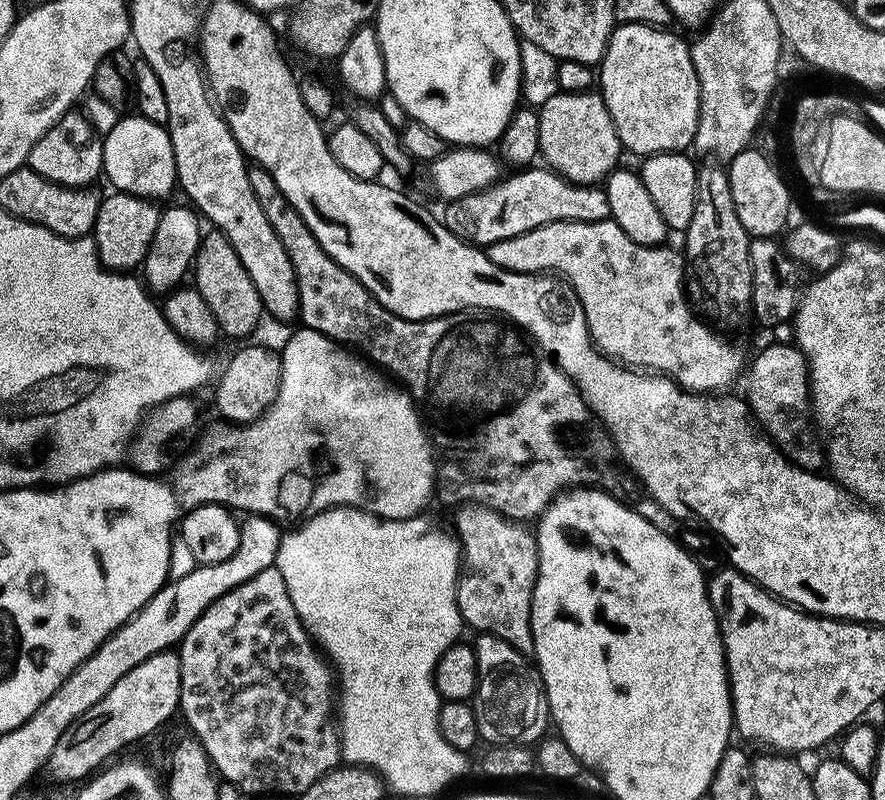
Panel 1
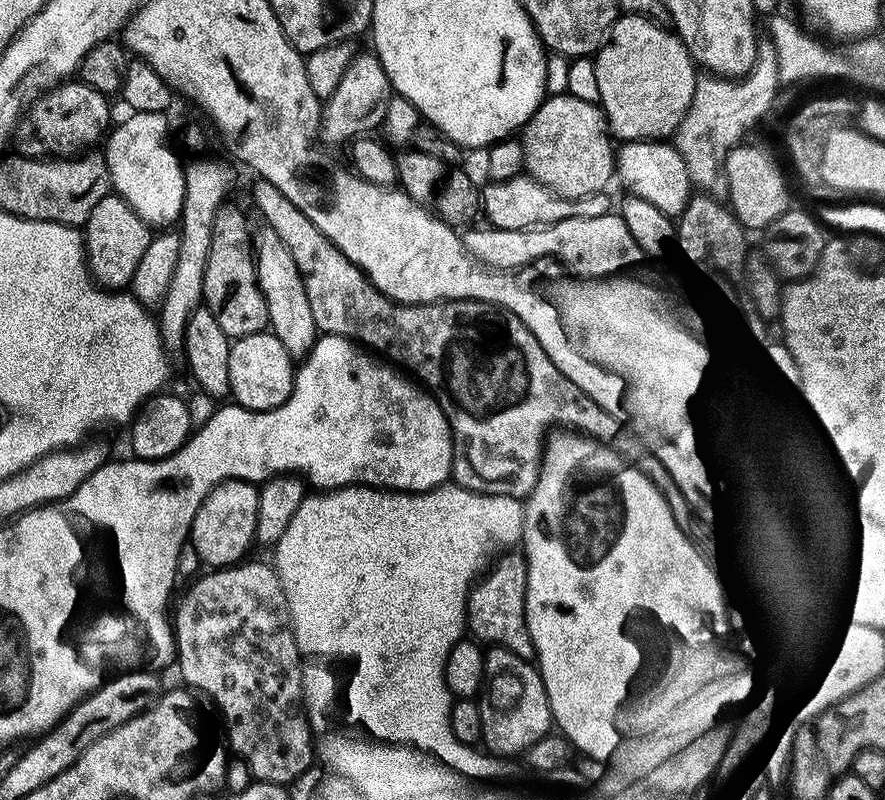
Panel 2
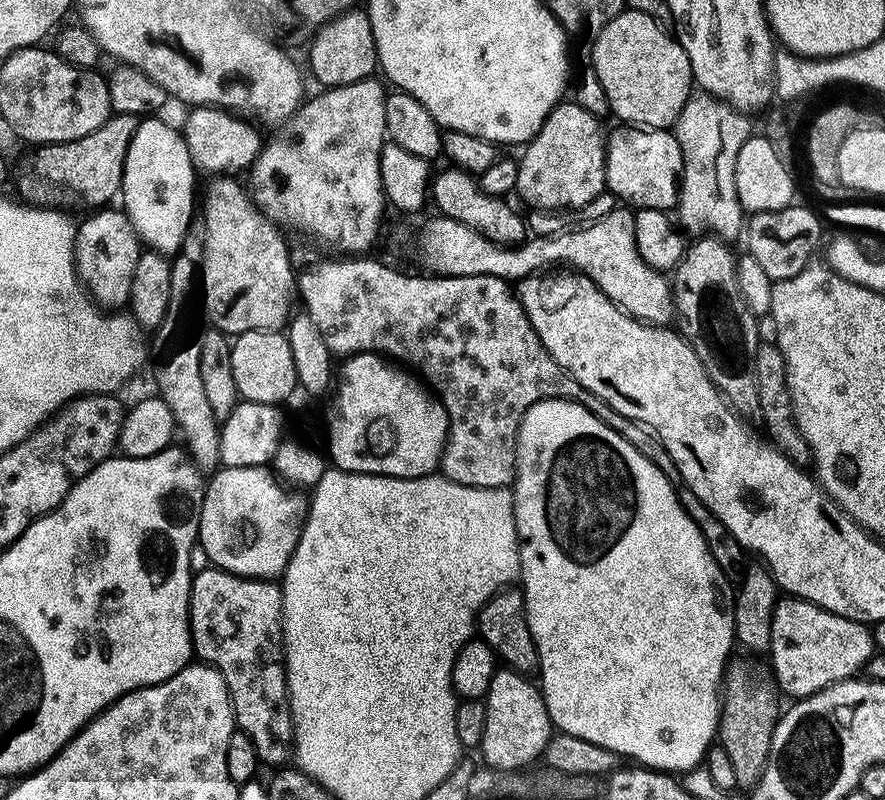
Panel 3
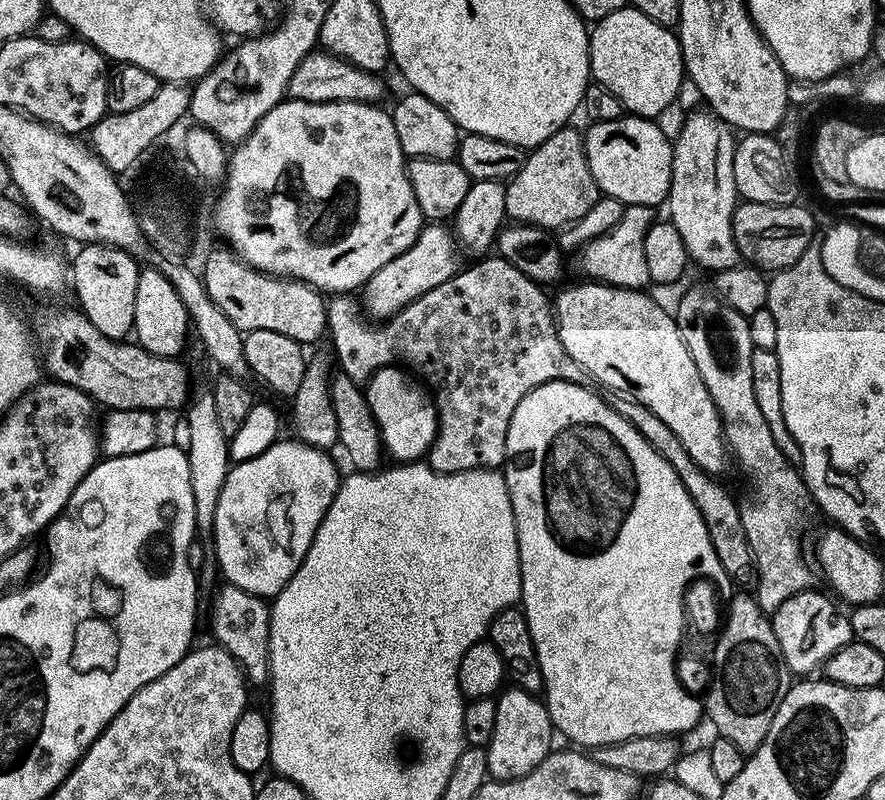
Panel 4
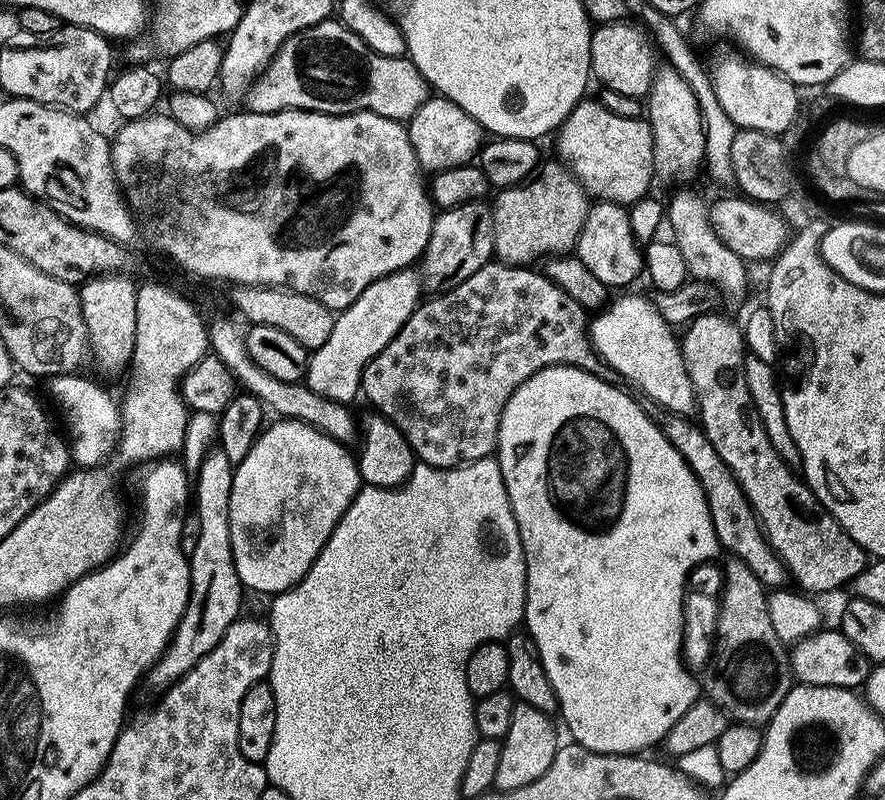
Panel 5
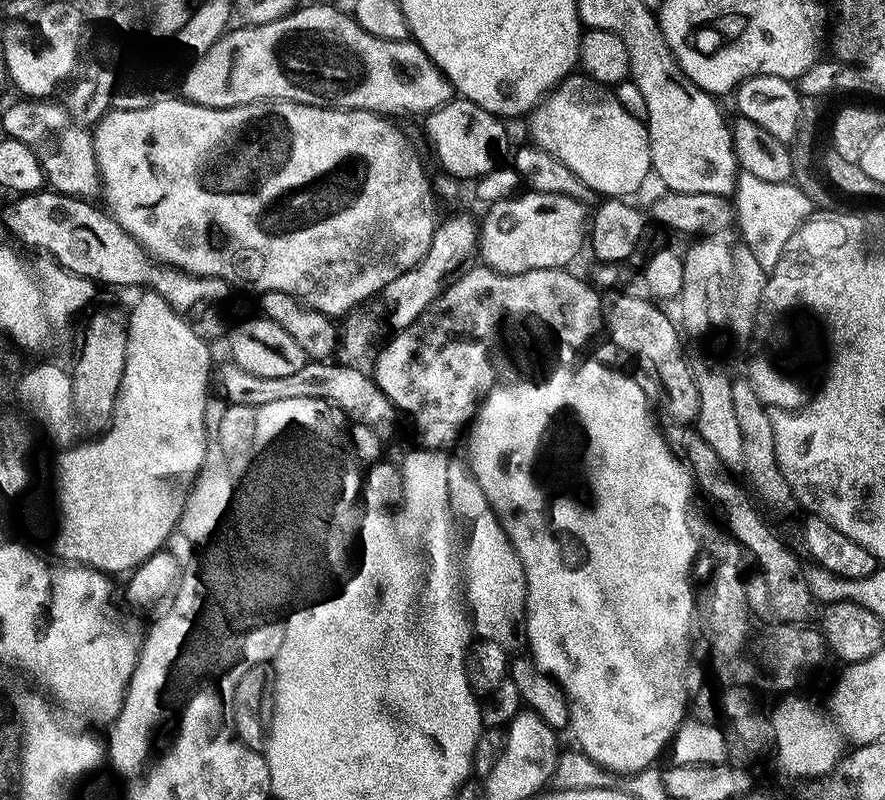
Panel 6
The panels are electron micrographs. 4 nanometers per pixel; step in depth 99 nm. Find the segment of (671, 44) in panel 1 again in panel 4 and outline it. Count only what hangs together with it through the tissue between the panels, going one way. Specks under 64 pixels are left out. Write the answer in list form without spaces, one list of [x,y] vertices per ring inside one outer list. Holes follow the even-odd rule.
[[[631,6],[614,10],[614,14],[606,14],[606,18],[591,25],[588,37],[588,66],[591,79],[606,86],[606,90],[610,90],[610,94],[614,94],[618,102],[622,102],[625,113],[645,118],[660,118],[668,107],[673,107],[677,103],[679,87],[686,77],[684,55],[677,33],[654,22],[654,18],[646,18],[642,10]]]

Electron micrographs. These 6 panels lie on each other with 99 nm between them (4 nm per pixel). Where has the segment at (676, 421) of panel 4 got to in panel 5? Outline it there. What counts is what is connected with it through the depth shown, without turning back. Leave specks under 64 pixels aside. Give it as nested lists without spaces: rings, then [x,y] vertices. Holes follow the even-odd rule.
[[[620,296],[599,309],[590,320],[590,339],[597,355],[610,369],[625,376],[654,402],[662,402],[671,412],[692,414],[697,411],[696,395],[680,353],[681,341],[673,325],[662,318],[651,299],[645,296]]]

